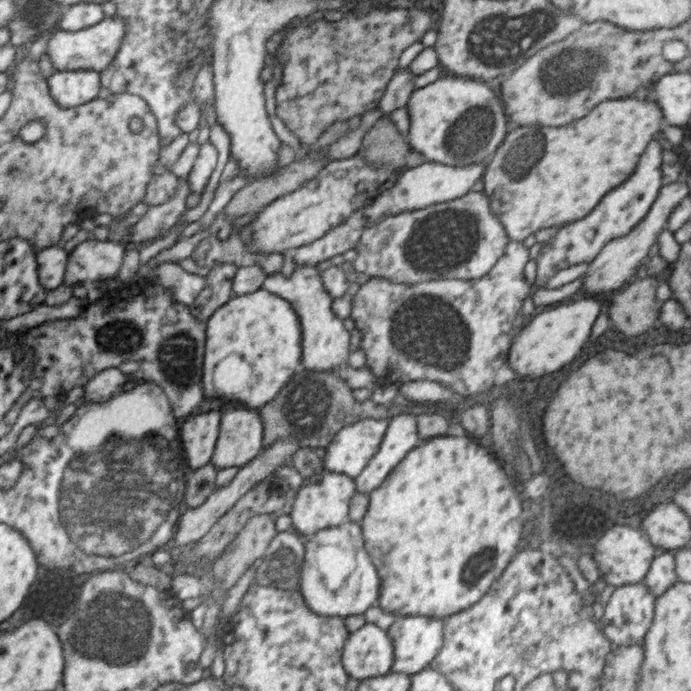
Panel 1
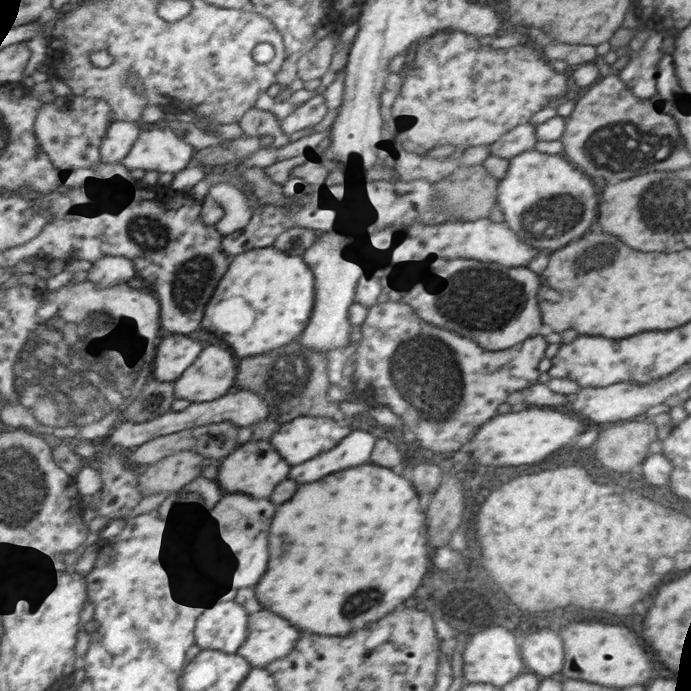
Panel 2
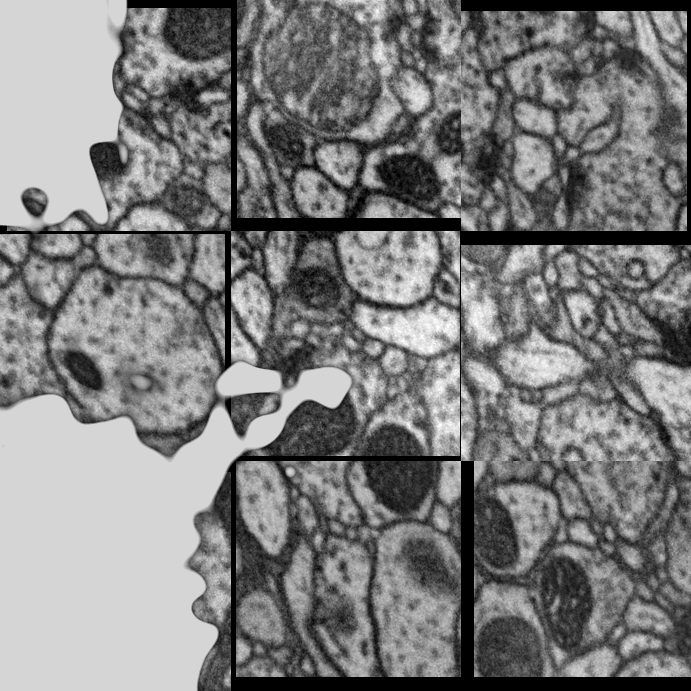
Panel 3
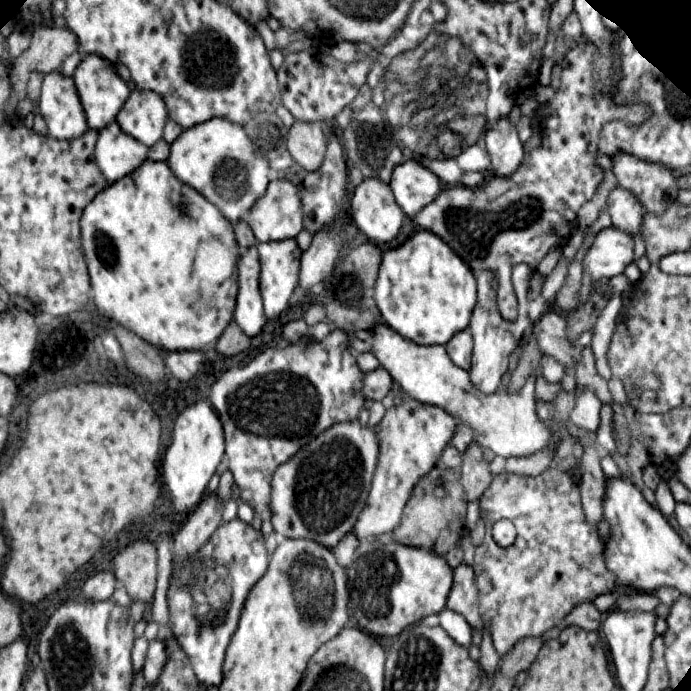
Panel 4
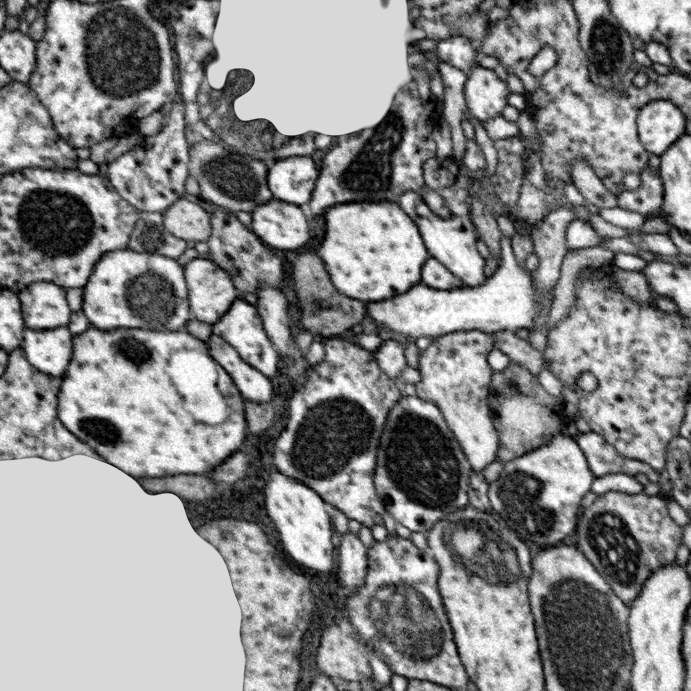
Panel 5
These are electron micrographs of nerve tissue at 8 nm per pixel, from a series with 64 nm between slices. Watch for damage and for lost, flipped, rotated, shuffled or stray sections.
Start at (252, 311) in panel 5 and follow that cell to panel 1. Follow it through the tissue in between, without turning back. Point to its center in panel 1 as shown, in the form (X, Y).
(352, 445)

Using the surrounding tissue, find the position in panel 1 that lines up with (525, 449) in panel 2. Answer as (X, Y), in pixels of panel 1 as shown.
(553, 354)

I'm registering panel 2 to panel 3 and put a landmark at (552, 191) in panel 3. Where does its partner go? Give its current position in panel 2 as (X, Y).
(187, 129)

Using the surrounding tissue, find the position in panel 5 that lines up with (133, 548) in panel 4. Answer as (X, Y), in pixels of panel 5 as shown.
(320, 638)

